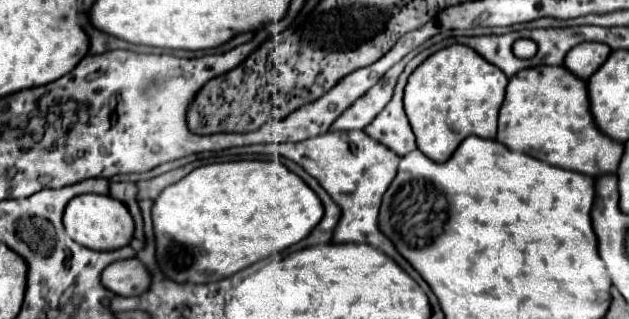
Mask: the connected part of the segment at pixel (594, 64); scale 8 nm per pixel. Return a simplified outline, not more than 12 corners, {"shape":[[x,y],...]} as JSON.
{"shape":[[596,41],[568,51],[564,65],[580,79],[608,59],[612,49]]}

